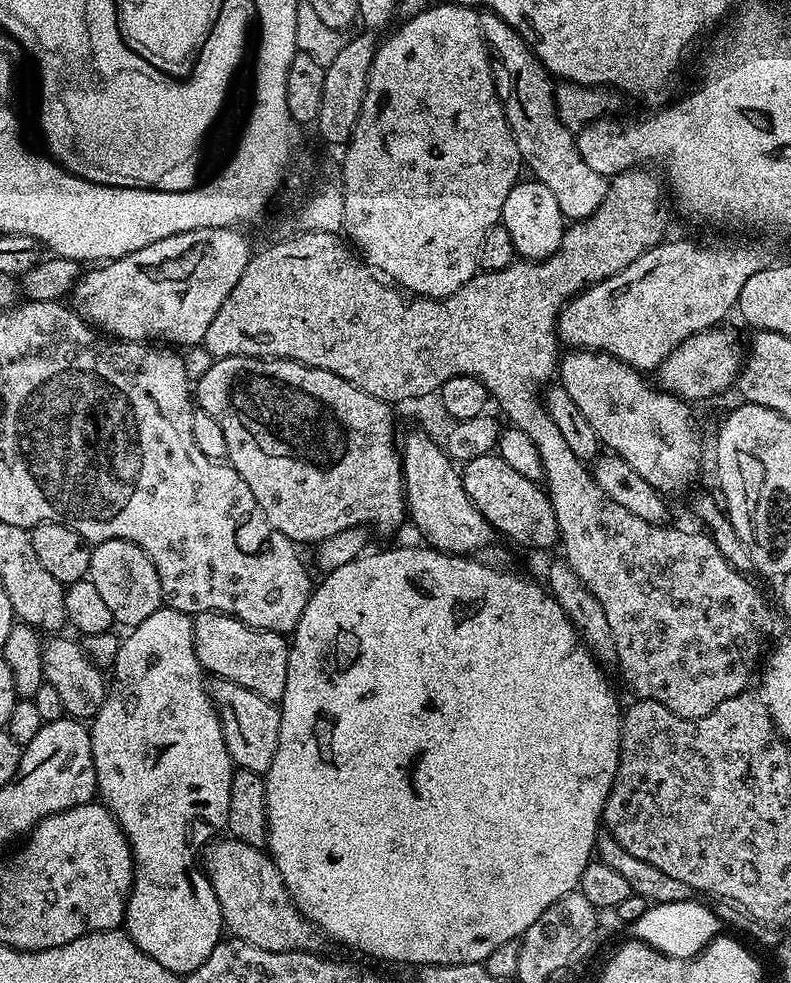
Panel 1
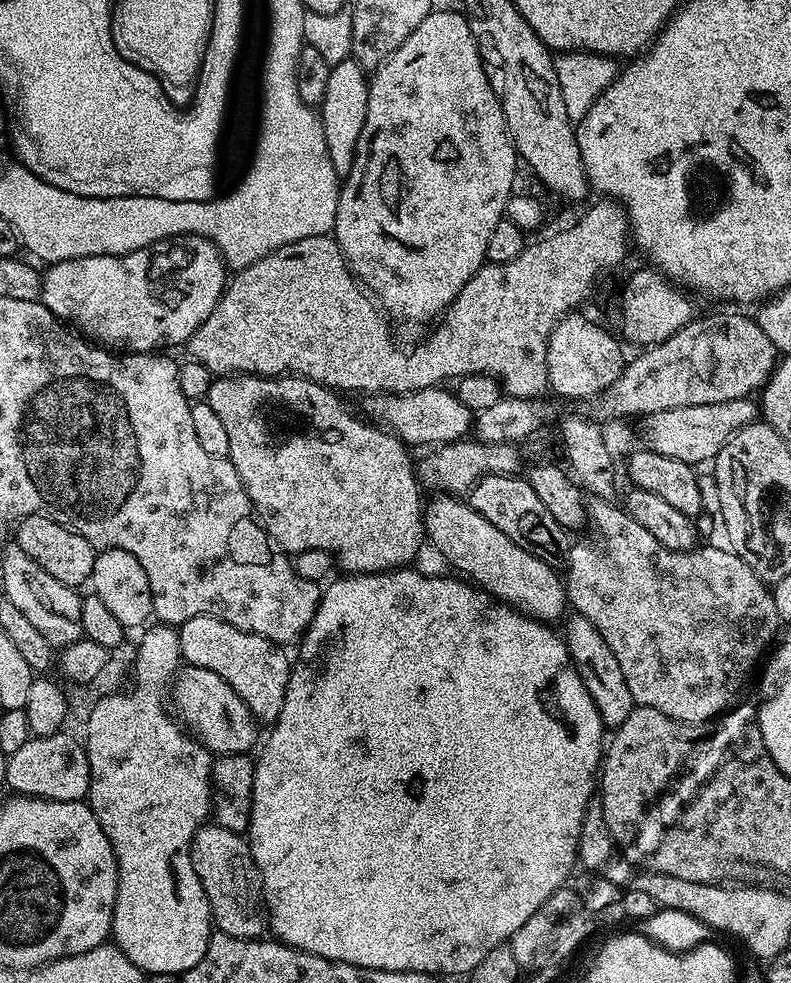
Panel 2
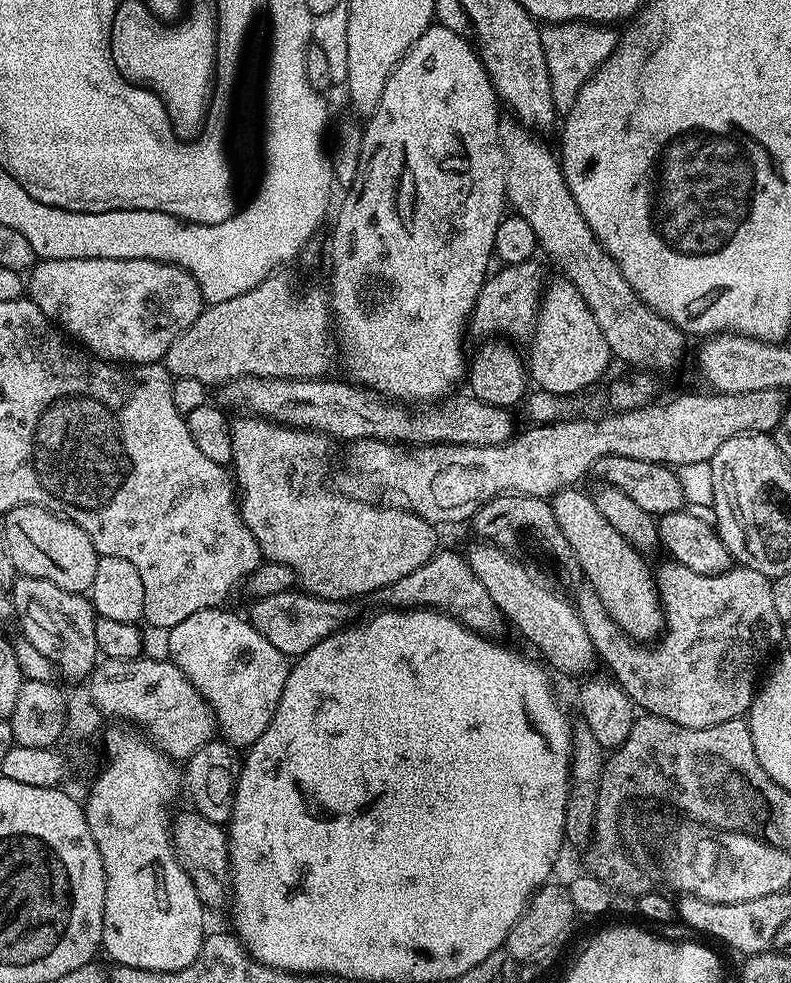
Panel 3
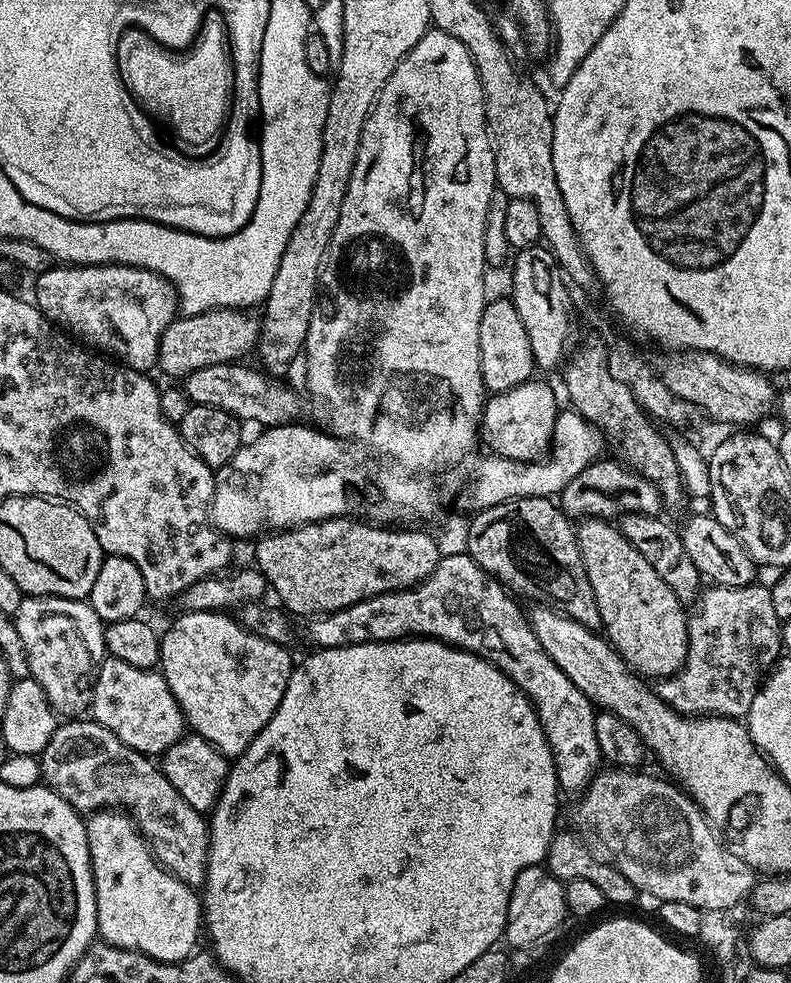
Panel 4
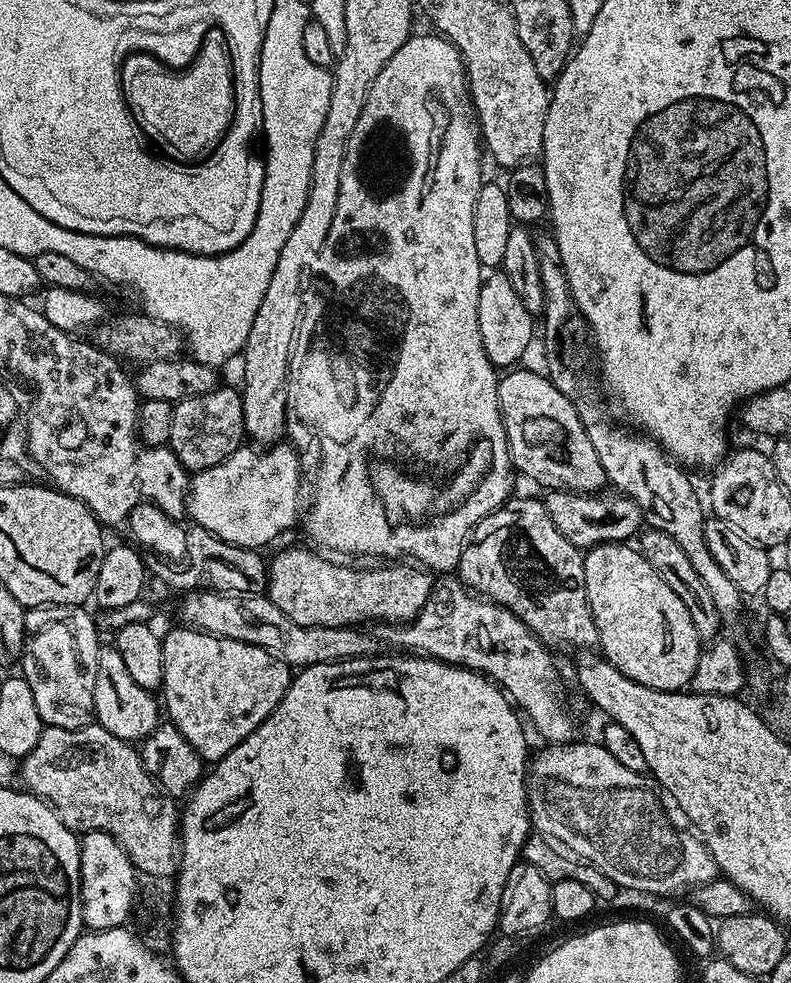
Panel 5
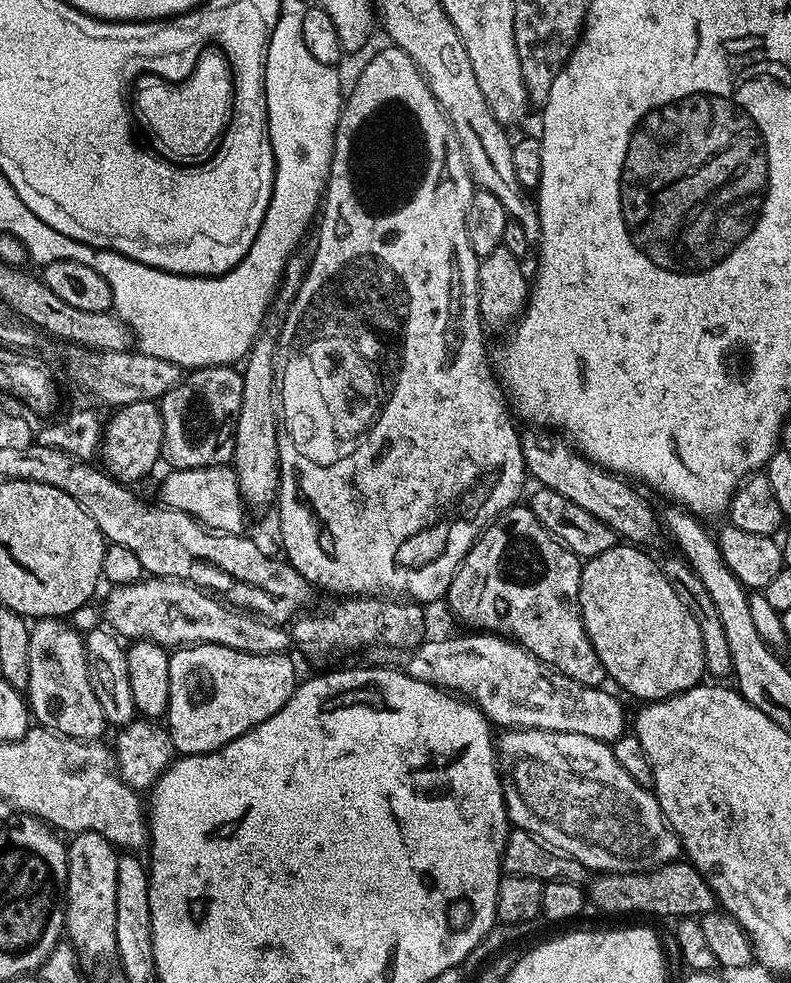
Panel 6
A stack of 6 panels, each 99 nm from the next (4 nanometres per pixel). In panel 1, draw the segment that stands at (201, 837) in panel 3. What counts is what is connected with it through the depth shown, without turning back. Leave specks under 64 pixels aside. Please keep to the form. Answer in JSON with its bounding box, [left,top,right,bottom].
[202,838,317,952]

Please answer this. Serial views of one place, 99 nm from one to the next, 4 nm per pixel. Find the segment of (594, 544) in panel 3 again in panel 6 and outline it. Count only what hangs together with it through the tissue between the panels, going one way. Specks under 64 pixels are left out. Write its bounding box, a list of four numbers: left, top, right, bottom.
[578,542,706,702]

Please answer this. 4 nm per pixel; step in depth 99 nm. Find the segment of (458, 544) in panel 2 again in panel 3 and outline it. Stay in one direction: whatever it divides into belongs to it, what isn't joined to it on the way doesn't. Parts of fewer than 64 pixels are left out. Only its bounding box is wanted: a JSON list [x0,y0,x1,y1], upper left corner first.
[466,542,598,676]

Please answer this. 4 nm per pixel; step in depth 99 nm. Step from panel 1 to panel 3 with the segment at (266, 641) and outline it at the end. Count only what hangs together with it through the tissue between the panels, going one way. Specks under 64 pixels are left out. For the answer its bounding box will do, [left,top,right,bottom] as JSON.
[167,607,290,750]

